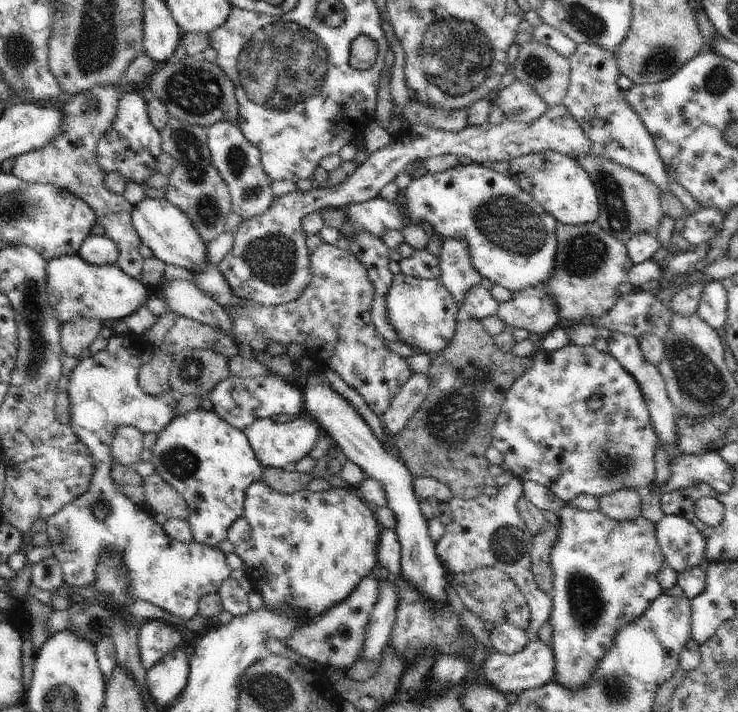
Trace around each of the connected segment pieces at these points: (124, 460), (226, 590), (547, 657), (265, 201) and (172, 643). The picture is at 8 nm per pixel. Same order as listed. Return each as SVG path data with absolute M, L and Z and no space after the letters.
M124 425L117 428L112 444L111 455L123 465L132 465L140 460L145 434L135 426Z
M243 568L231 570L230 576L222 582L218 590L222 608L235 617L247 616L251 611L247 594L252 589Z
M539 638L529 643L513 655L492 653L482 664L477 678L486 685L494 687L502 694L519 694L522 691L540 688L552 680L554 674L554 653L550 646L540 642Z
M218 121L207 129L207 145L214 166L228 185L231 196L230 211L236 212L243 219L265 213L275 196L271 187L273 180L264 172L261 152L257 146L244 136L237 123L230 121Z
M149 624L139 628L138 646L141 665L149 671L168 653L184 644L184 636L176 627Z

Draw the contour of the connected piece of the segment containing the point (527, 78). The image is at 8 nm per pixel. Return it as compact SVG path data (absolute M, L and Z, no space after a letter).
M532 40L520 46L513 67L515 78L534 88L550 108L562 105L570 80L568 58Z

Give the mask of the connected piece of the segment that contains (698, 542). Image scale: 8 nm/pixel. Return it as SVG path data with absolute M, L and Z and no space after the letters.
M664 515L655 523L657 541L666 564L676 572L706 566L706 540L685 516Z

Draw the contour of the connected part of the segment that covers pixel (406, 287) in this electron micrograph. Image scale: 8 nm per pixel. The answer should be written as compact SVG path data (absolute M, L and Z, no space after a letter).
M400 272L393 275L385 292L387 319L396 331L400 343L411 346L417 353L434 358L449 345L457 329L460 310L452 293L440 279L409 277Z

